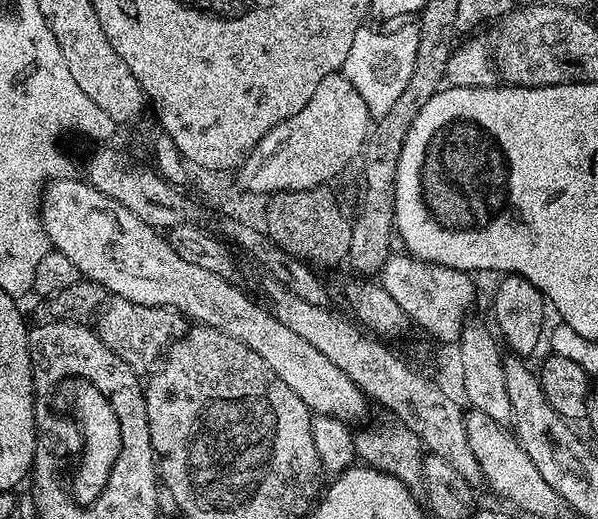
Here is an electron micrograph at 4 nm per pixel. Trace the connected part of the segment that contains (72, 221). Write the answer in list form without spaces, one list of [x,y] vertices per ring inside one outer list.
[[[73,178],[55,179],[44,188],[40,204],[41,226],[49,234],[52,250],[63,253],[63,257],[67,257],[67,261],[71,261],[71,265],[75,265],[84,278],[103,285],[110,296],[135,301],[135,305],[168,307],[194,324],[213,327],[227,333],[227,337],[235,337],[235,341],[243,341],[247,349],[255,349],[255,353],[259,353],[259,357],[263,357],[263,361],[267,361],[267,365],[279,373],[279,381],[285,382],[287,389],[291,389],[295,397],[308,405],[310,412],[330,415],[346,425],[361,423],[368,417],[370,400],[355,385],[355,381],[351,381],[351,377],[347,377],[339,365],[327,361],[327,357],[323,357],[315,345],[310,345],[303,341],[303,337],[299,337],[299,333],[287,329],[287,325],[275,318],[268,306],[261,304],[260,307],[247,292],[240,291],[232,283],[232,278],[211,273],[211,269],[202,269],[192,261],[183,261],[183,257],[171,249],[168,238],[160,230],[141,221],[127,206],[101,193],[84,178]]]

